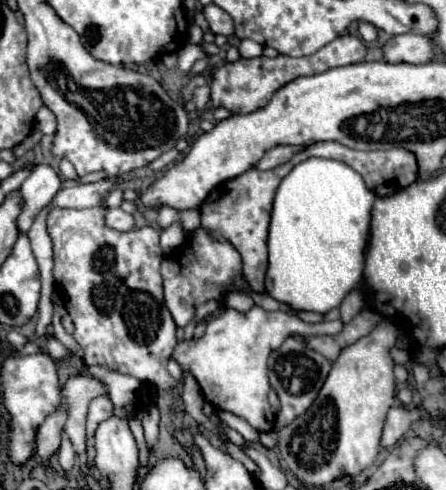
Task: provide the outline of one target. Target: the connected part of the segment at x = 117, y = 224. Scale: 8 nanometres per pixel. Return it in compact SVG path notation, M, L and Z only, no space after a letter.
M110 208L110 210L106 210L104 220L106 220L106 226L110 226L110 228L114 228L114 230L132 230L132 228L134 228L134 218L132 218L132 214L126 214L126 212L120 210L120 208Z

